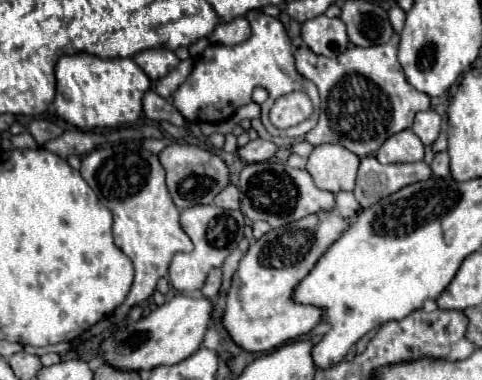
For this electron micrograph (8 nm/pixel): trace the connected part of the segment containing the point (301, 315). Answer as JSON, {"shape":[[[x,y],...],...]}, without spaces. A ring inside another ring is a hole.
{"shape":[[[319,213],[309,215],[307,219],[301,219],[293,225],[273,229],[271,233],[249,245],[231,279],[231,287],[225,295],[225,309],[221,315],[221,325],[241,349],[251,353],[271,351],[291,339],[309,333],[321,321],[321,309],[293,303],[291,293],[293,287],[313,269],[325,249],[345,231],[345,227],[347,221],[339,217],[339,213]]]}

